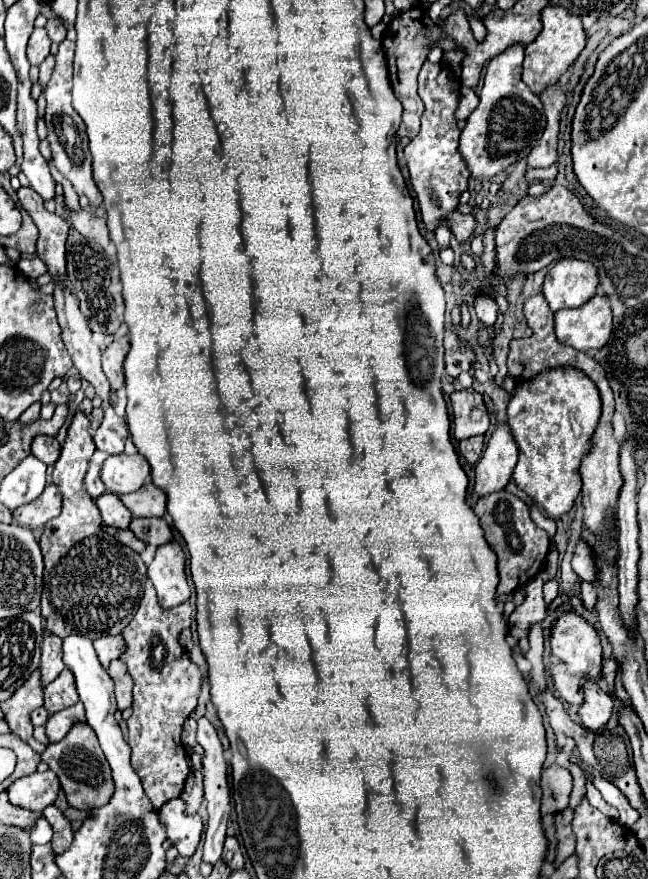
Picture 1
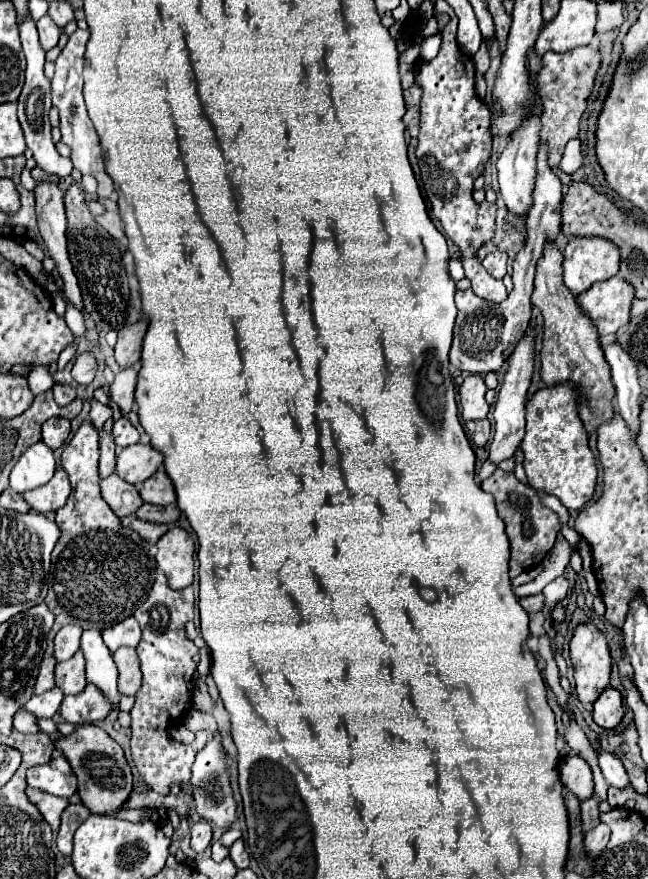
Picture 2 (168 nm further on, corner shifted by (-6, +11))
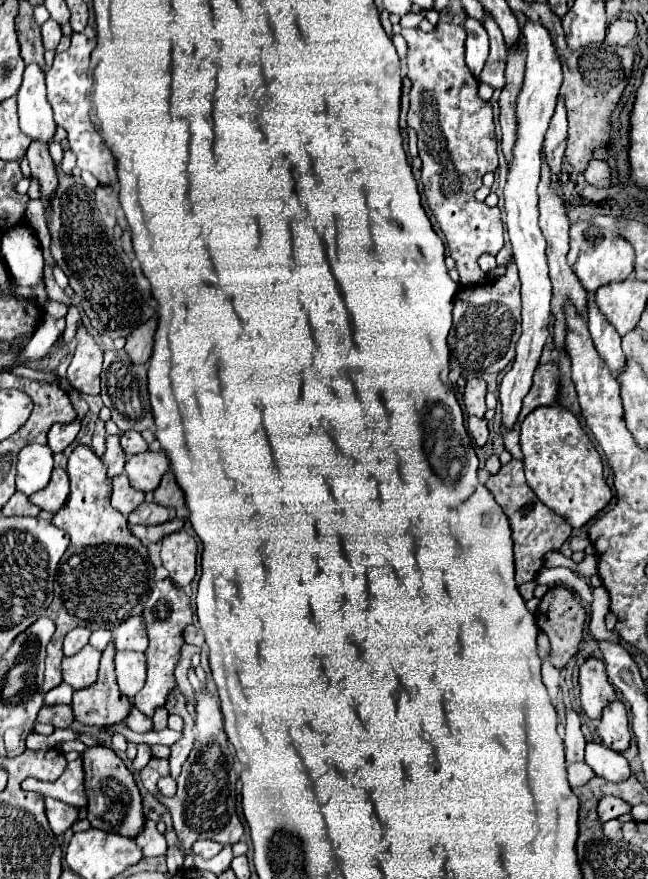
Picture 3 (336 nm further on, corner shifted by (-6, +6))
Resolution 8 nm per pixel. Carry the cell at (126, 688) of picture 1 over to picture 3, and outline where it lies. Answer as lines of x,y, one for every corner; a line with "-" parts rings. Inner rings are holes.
116,652
116,676
122,694
134,698
146,682
146,656
142,652

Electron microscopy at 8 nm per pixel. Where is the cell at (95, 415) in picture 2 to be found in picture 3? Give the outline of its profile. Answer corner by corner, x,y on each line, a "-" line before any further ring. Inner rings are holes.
102,420
96,422
94,440
92,440
92,450
94,450
94,454
98,454
100,458
102,458
104,450
106,450
106,432
104,432
104,422
102,422

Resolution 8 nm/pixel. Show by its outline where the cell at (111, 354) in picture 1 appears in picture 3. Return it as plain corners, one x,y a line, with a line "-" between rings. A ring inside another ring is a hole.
150,318
148,322
144,322
136,330
132,330
130,336
126,338
124,352
130,356
132,364
146,364
150,360
156,326
158,326
156,318

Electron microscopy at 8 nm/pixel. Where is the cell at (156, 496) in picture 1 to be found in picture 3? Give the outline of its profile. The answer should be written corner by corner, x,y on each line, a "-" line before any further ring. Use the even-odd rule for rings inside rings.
168,470
160,482
160,486
156,488
156,492
152,494
154,496
154,502
156,504
164,504
164,506
170,506
170,508
184,508
186,502
184,502
184,492
180,490
180,486
176,484
176,478
172,474
172,470

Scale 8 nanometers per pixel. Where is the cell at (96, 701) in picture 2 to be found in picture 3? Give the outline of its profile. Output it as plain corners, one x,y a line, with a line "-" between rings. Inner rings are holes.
112,644
106,646
106,650
102,652
102,662
100,662
100,672
98,672
98,680
96,684
76,690
74,698
72,698
72,710
74,710
74,718
84,724
84,726
110,726
110,724
126,724
126,718
132,710
132,700
124,698
124,694
120,694
118,682
116,682
116,674
114,674
114,654
116,648

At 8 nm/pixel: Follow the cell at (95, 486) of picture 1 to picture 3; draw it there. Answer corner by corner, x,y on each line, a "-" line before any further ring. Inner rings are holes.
108,436
106,438
106,452
104,452
102,460
108,468
108,478
114,478
114,476
124,472
124,464
128,458
120,446
120,436

